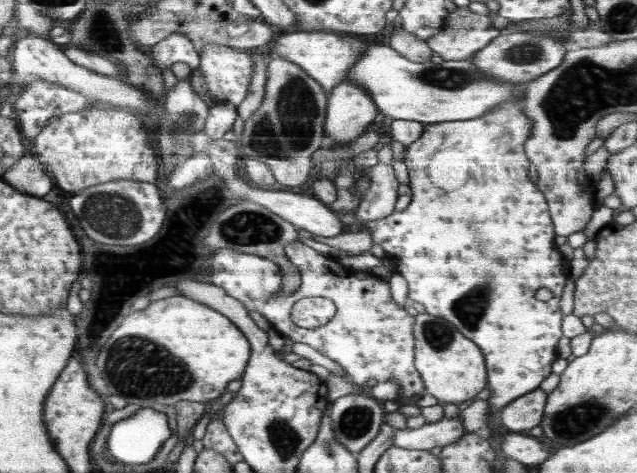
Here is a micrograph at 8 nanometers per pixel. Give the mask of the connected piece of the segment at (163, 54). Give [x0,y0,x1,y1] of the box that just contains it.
[149,32,199,71]

